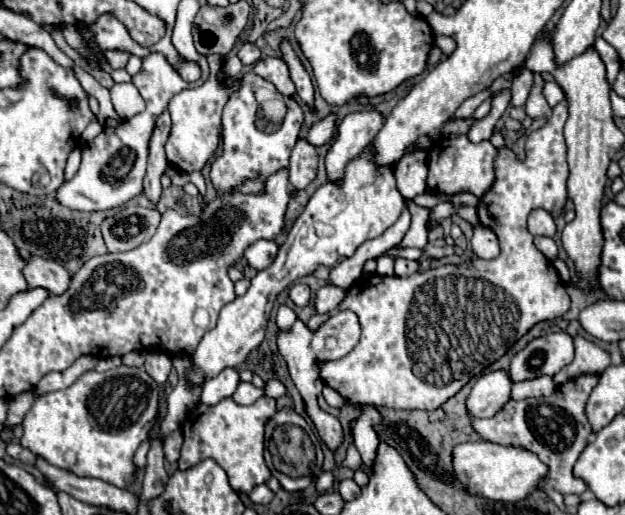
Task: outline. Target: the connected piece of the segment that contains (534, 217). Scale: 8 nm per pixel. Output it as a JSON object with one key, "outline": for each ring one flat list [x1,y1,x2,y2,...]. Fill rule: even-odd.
{"outline":[[536,209,530,213,528,217,528,229,532,235,546,235,546,237,554,237,556,233,556,223,552,219,552,215,544,209]]}

